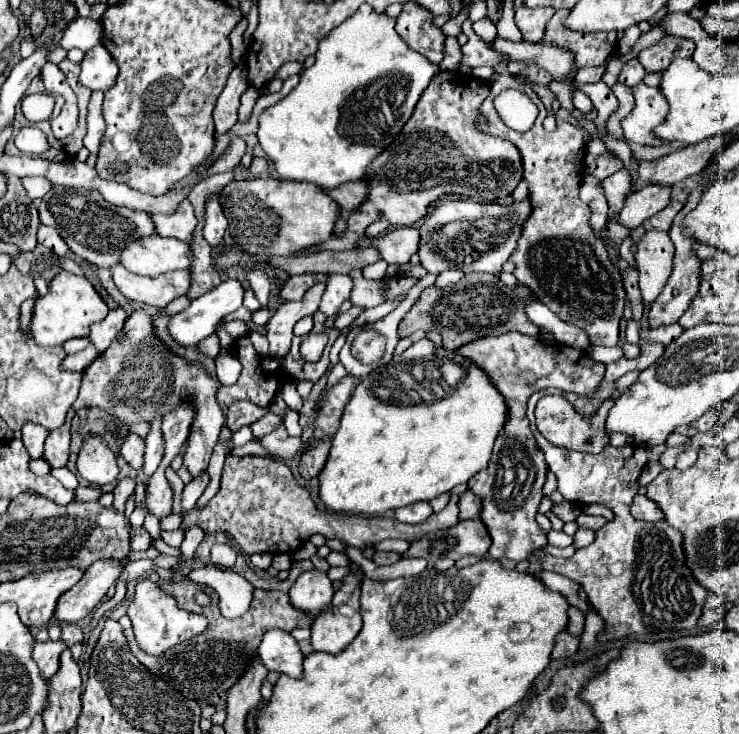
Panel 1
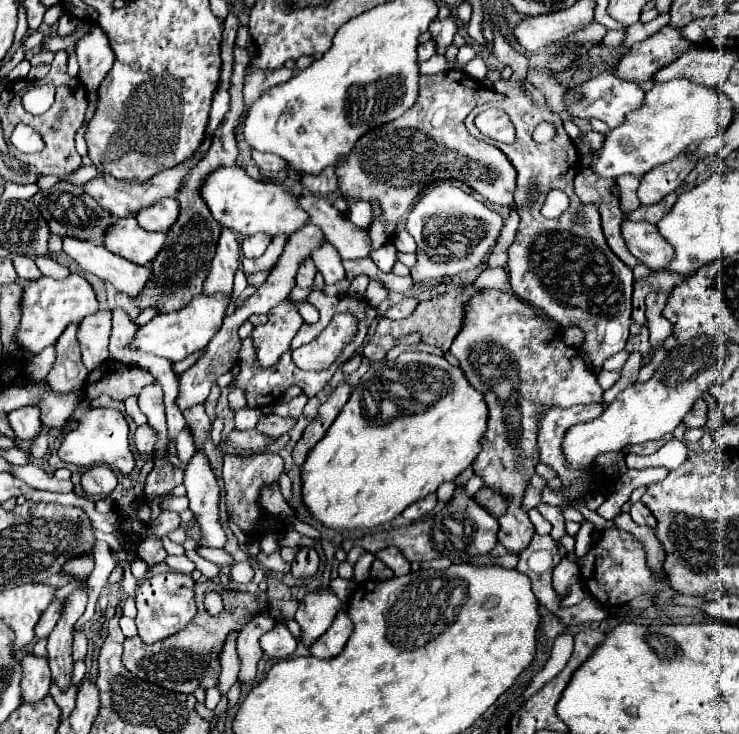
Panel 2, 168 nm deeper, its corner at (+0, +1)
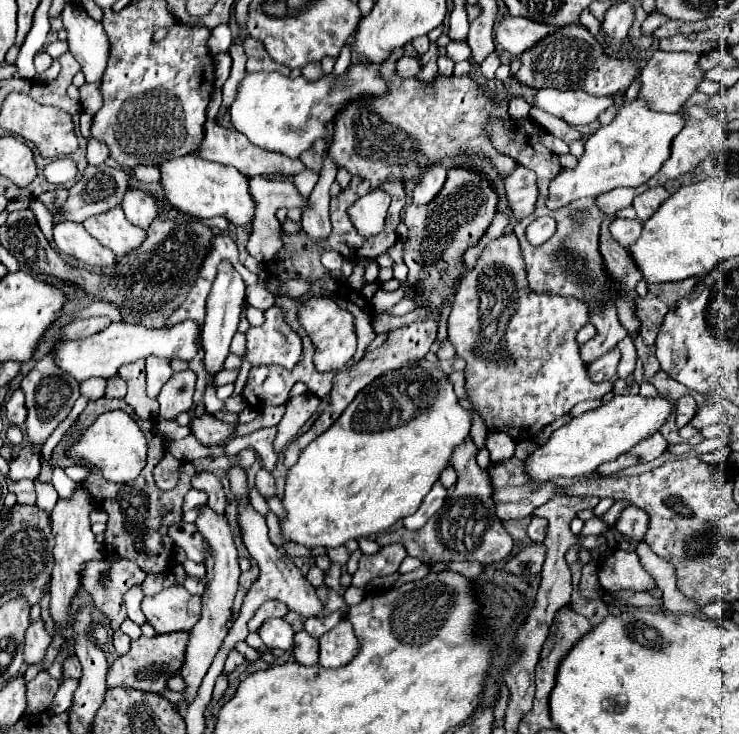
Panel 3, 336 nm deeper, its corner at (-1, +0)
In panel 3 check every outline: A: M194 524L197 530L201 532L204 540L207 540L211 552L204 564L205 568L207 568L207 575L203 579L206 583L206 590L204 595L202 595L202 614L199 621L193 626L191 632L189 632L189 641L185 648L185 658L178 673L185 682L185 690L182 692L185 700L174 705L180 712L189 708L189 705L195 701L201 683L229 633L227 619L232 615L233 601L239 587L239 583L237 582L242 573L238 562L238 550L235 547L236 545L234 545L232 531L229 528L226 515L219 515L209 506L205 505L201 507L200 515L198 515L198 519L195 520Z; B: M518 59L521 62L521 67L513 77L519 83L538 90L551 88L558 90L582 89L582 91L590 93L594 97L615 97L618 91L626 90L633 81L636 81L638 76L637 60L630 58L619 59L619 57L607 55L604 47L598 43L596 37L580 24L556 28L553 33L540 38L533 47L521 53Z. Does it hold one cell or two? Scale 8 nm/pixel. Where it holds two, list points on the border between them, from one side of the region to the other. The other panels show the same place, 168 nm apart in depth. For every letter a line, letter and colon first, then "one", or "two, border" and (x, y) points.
A: one
B: one

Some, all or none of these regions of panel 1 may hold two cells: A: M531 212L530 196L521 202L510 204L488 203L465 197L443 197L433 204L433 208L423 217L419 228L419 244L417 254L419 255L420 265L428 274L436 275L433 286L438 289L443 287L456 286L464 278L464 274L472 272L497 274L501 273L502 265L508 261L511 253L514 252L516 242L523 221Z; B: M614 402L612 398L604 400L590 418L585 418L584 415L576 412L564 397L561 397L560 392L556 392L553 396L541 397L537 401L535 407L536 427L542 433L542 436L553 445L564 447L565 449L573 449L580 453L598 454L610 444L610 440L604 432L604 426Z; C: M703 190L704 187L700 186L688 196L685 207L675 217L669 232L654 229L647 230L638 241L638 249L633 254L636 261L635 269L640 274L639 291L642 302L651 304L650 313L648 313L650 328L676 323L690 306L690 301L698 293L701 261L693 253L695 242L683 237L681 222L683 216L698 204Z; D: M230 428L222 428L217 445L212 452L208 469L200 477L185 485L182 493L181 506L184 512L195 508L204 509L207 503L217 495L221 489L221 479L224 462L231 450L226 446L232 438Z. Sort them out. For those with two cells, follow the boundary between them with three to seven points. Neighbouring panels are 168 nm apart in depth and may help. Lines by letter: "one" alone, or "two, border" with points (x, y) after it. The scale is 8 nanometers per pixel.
A: two, border (463, 274), (457, 269), (447, 269), (437, 275)
B: one
C: two, border (668, 232), (667, 235), (674, 246), (672, 269), (667, 281), (652, 304)
D: two, border (207, 471), (209, 481), (195, 501), (195, 507)

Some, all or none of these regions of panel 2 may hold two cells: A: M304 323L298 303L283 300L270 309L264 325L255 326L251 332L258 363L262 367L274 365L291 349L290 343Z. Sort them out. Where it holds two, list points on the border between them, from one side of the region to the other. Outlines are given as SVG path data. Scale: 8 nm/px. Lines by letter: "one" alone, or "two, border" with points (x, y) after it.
A: one

